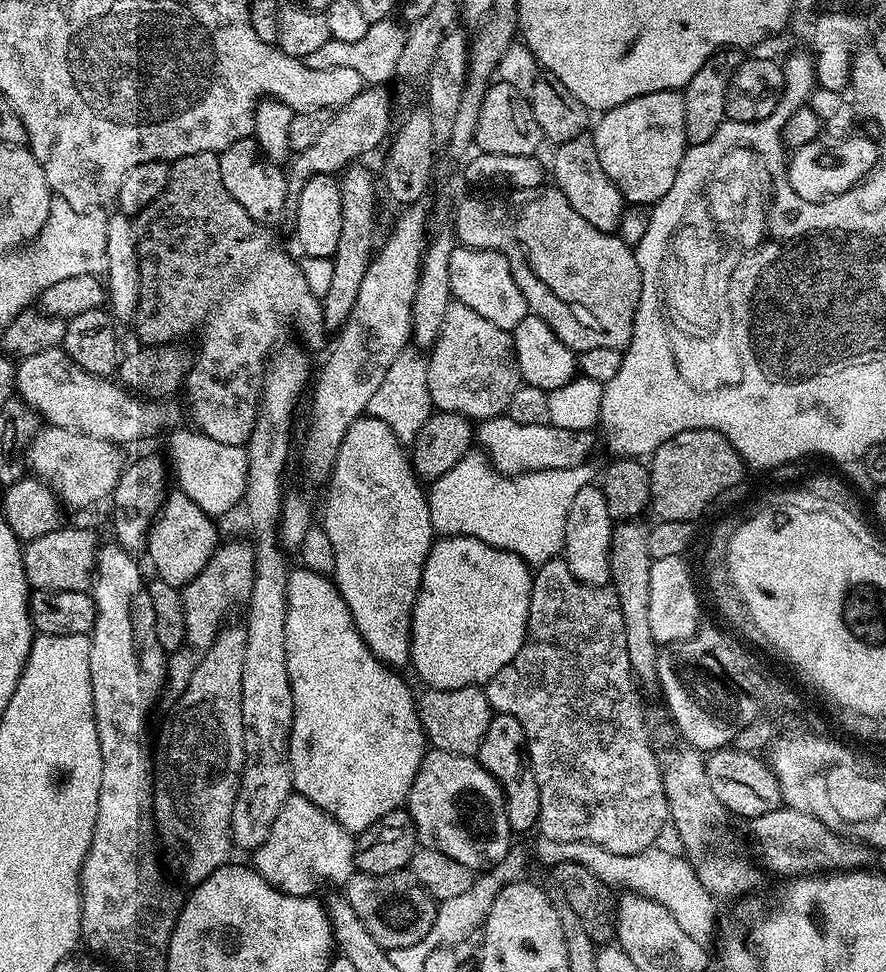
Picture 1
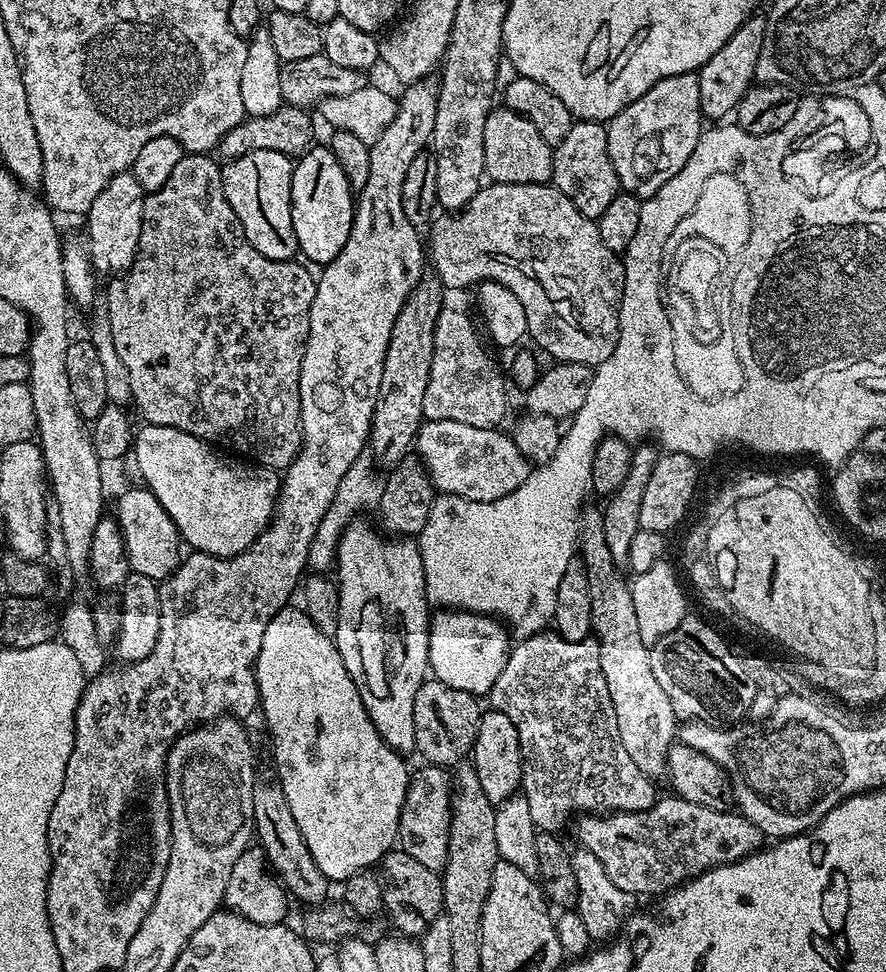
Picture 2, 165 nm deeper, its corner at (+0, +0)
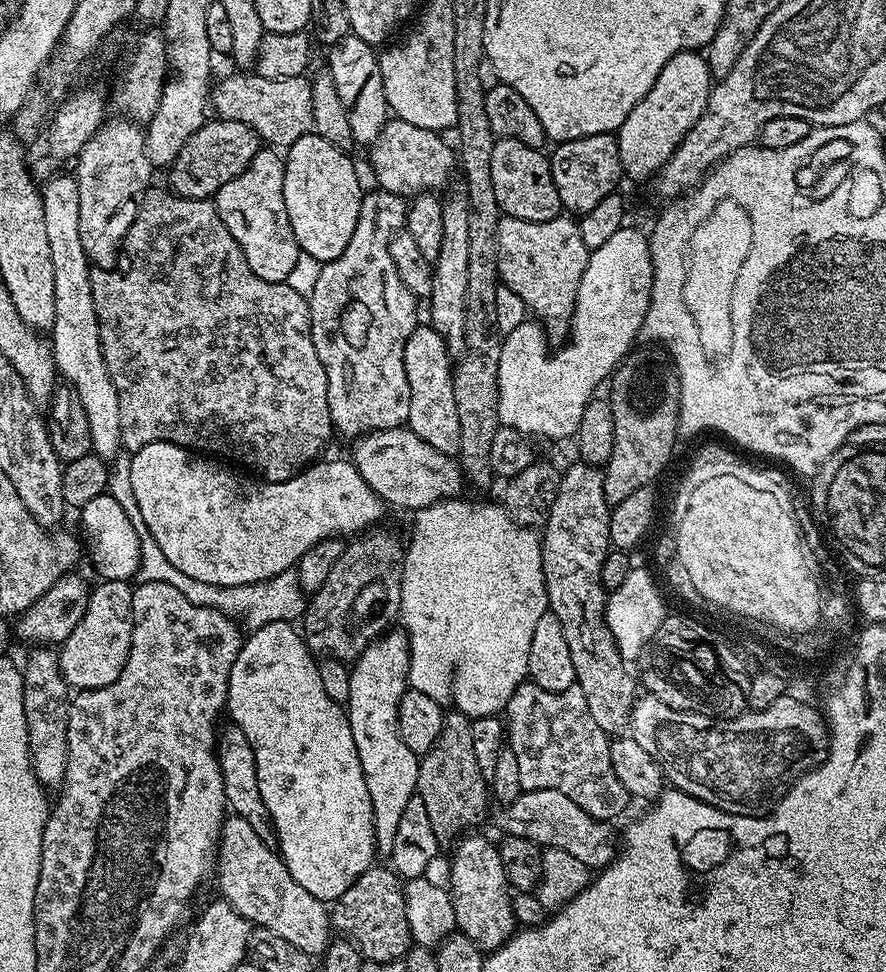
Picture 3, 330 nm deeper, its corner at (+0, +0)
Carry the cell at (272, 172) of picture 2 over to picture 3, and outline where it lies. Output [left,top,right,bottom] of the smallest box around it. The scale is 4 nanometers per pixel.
[214,150,302,283]

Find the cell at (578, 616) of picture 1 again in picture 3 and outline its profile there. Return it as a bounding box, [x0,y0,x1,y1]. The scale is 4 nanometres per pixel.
[506,682,630,822]

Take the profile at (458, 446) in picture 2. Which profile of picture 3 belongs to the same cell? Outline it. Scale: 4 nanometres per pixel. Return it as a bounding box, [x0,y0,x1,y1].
[350,426,466,510]

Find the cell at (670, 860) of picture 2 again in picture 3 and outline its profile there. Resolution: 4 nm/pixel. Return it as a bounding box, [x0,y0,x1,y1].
[499,790,618,870]

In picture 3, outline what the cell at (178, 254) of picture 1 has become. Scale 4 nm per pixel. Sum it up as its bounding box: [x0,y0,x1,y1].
[92,190,334,483]

